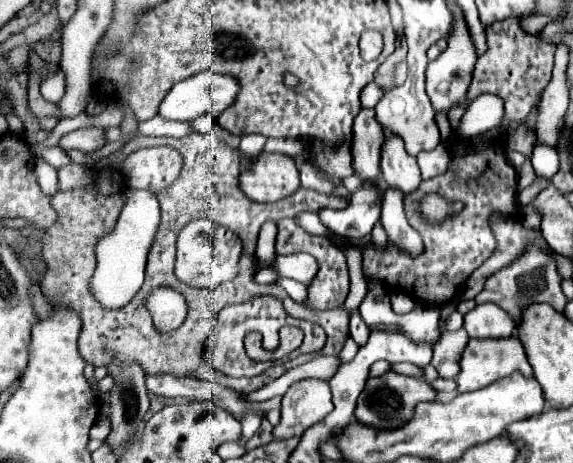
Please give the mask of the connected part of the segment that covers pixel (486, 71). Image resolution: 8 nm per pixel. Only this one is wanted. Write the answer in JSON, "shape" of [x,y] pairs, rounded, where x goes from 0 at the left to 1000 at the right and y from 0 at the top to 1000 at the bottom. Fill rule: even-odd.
{"shape":[[[899,39],[860,48],[846,60],[846,69],[850,69],[850,112],[843,112],[829,138],[825,177],[818,186],[818,220],[846,199],[867,203],[881,216],[878,268],[909,263],[920,255],[930,225],[941,216],[941,207],[948,203],[951,186],[962,173],[969,99],[951,95],[937,86],[930,73],[913,69]]]}

